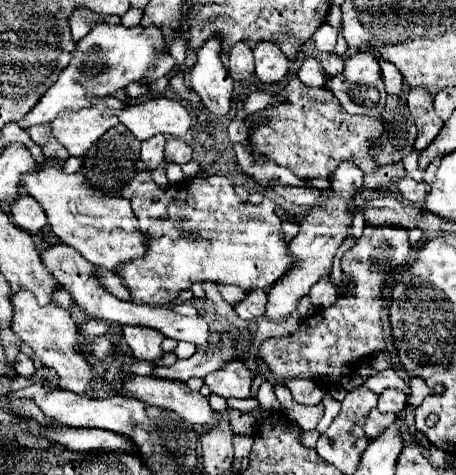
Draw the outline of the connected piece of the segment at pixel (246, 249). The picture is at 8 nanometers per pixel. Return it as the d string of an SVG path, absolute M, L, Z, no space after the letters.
M139 172L131 182L127 182L121 194L131 200L141 230L153 236L153 246L149 246L149 252L141 260L133 260L133 264L123 264L121 268L117 268L123 284L131 290L131 300L137 304L141 302L149 306L169 306L177 298L179 290L185 290L193 282L201 280L235 284L243 290L267 290L275 280L279 280L281 274L291 268L293 260L287 256L287 244L281 240L283 230L279 230L279 216L275 216L275 200L265 198L257 206L241 202L235 196L231 180L225 176L189 178L169 186L167 190L161 190L151 180L149 172Z

